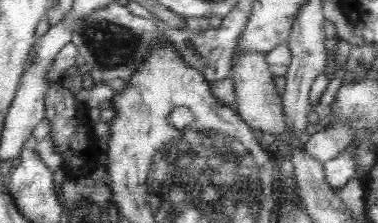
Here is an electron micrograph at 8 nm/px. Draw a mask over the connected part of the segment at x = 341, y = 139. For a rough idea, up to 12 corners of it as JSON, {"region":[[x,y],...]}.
{"region":[[349,123],[314,133],[303,149],[325,164],[353,144]]}

